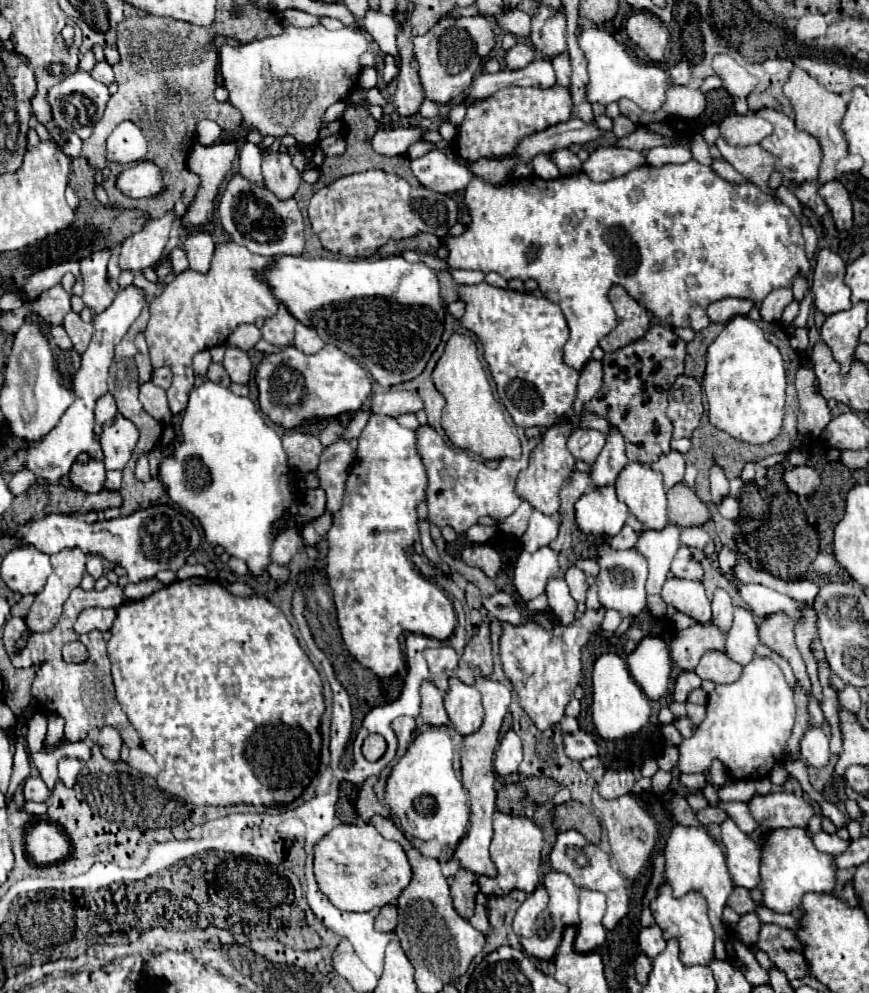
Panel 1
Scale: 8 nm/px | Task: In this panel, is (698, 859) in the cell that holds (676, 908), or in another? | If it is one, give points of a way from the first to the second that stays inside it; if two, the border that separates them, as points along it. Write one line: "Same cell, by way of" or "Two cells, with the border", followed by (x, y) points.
Two cells, with the border (666, 882), (669, 882), (669, 885), (671, 885), (672, 894), (676, 898), (693, 891), (703, 895), (707, 902), (708, 916), (716, 937)

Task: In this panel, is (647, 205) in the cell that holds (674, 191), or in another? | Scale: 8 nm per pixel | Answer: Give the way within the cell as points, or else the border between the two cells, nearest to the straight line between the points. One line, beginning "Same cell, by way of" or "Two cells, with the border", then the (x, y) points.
Same cell, by way of (648, 205)

